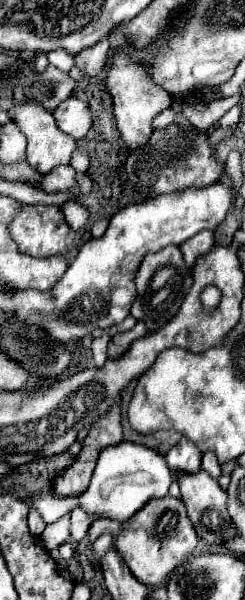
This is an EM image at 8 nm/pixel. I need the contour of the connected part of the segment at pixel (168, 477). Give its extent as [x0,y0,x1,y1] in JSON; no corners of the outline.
[26,440,174,524]

